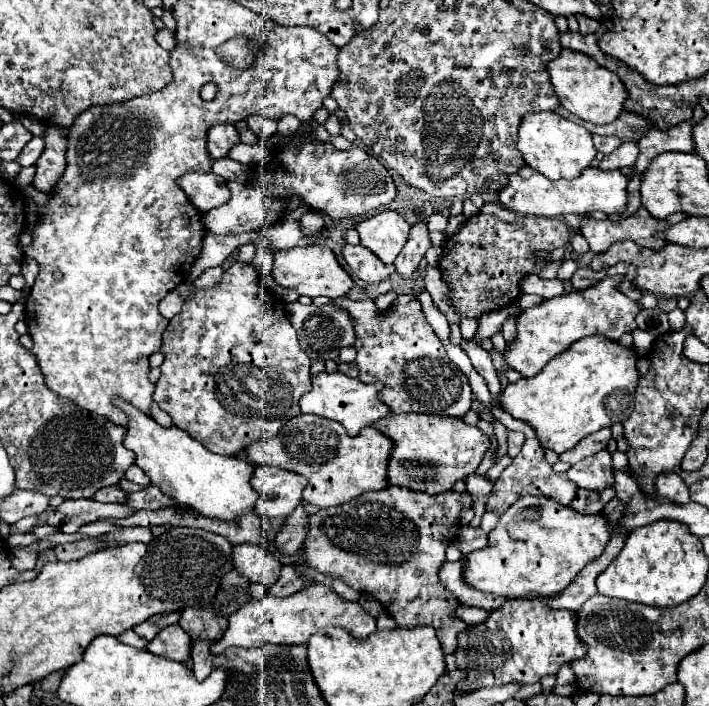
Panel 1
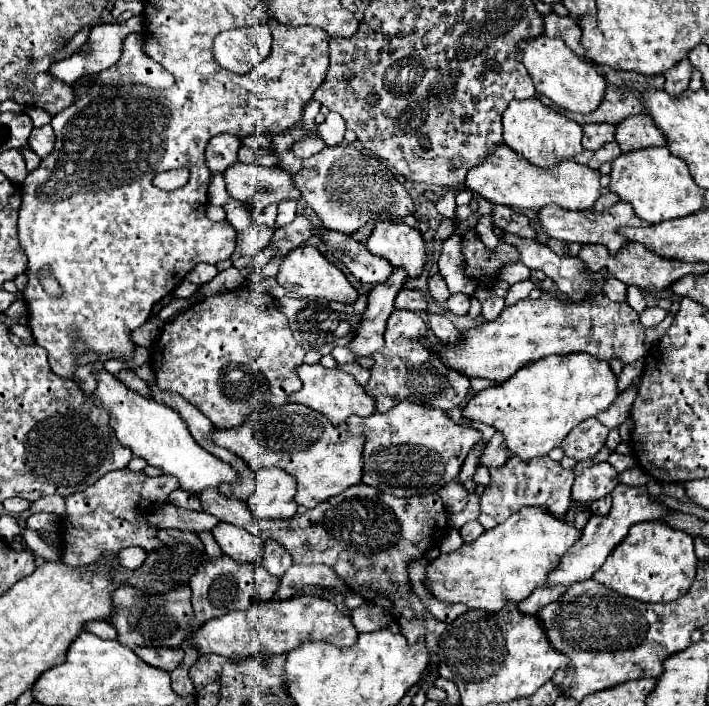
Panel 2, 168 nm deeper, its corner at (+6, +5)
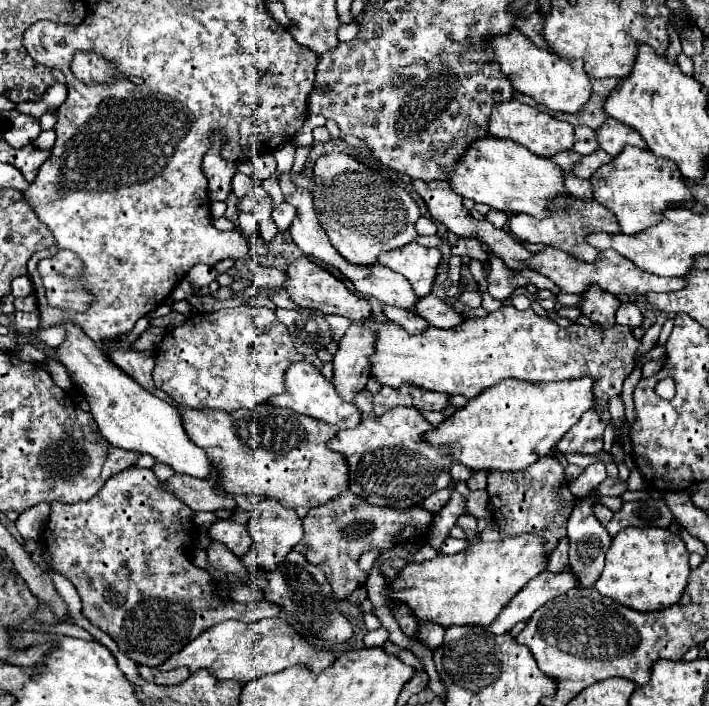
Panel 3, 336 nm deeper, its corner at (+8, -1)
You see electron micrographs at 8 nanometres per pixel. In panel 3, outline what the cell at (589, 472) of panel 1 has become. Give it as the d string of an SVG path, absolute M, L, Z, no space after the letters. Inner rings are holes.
M588 498L578 500L568 520L570 568L576 574L578 584L584 588L592 588L600 578L604 568L604 554L612 542L606 528L592 514L592 506L594 502Z

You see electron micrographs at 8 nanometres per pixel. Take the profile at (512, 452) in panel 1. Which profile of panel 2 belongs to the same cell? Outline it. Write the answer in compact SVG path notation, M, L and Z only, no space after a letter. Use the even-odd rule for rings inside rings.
M496 432L496 434L490 438L490 442L488 442L488 446L486 446L486 450L484 450L482 458L480 458L480 464L488 466L488 468L492 468L492 466L502 466L502 464L508 460L508 452L506 452L506 450L508 450L508 448L506 448L504 436L502 436L500 432Z

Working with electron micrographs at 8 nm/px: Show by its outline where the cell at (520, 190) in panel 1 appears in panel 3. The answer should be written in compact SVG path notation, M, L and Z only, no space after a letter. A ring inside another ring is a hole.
M478 138L474 140L462 158L450 172L450 188L462 198L470 198L506 214L528 214L534 218L548 216L548 200L556 194L564 194L562 168L548 158L536 156L524 150L520 144L504 138Z

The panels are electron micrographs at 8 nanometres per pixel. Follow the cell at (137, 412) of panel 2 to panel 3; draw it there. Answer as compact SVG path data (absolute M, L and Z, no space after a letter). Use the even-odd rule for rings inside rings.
M62 322L62 326L66 328L66 340L56 348L58 362L68 370L74 384L82 388L102 436L116 448L150 454L156 462L170 464L178 474L208 478L212 464L206 452L186 436L178 408L136 384L136 380L118 368L80 326L72 322Z

